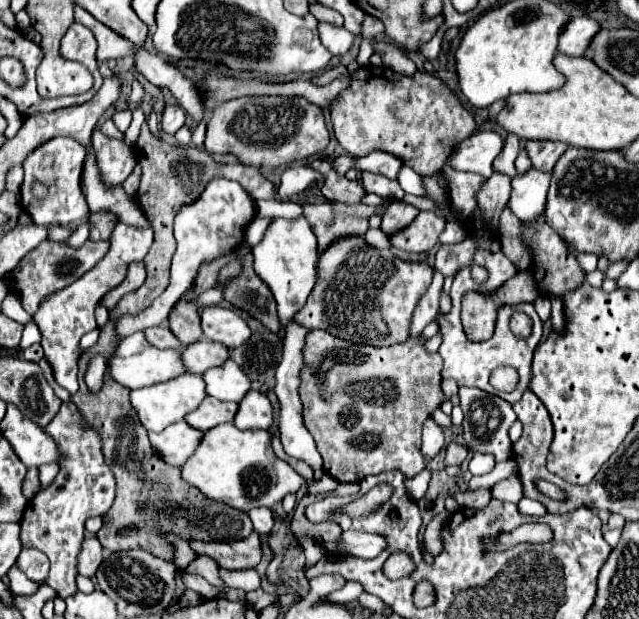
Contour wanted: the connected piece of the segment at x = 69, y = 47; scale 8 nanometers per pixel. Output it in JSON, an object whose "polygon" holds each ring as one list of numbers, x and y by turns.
{"polygon":[[73,24,69,28,69,32,61,40,61,56,67,58,67,60,83,64,93,74,93,78,95,78,93,88,79,96,79,104,91,100,95,96,95,92,101,88,101,82,103,82,103,76,99,74,97,60,95,60,95,50,97,50,95,36,85,26,81,26,81,24]]}

